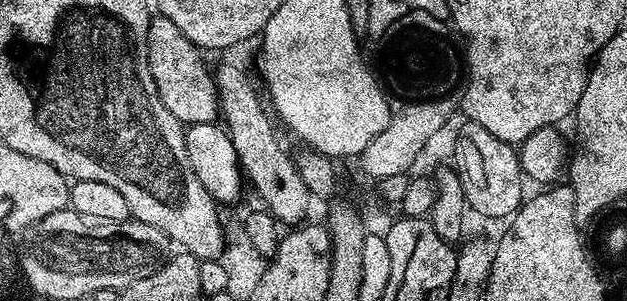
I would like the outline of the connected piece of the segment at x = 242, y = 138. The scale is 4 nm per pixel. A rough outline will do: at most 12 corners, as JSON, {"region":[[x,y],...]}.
{"region":[[216,66],[219,115],[246,182],[280,224],[313,204],[250,77]]}

